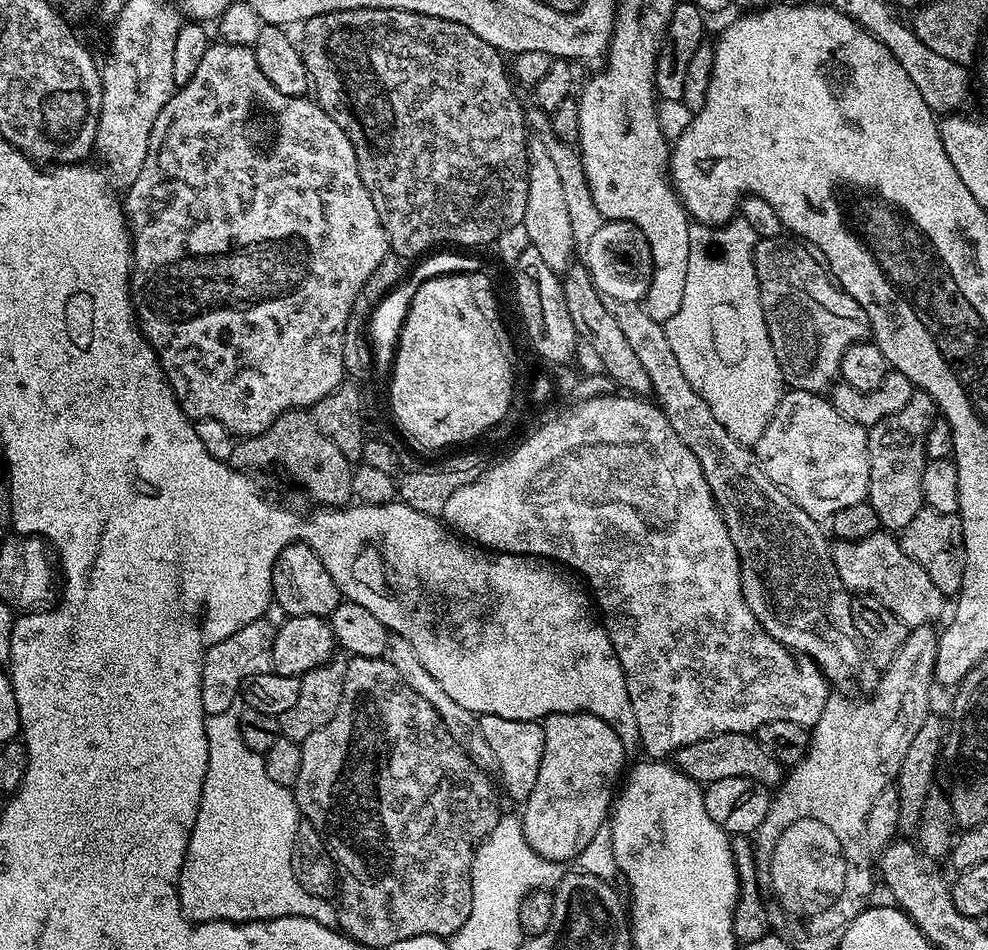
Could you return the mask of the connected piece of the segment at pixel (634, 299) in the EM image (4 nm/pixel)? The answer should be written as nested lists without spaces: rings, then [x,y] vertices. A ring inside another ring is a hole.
[[[625,220],[605,221],[583,247],[582,254],[585,267],[601,296],[637,304],[649,292],[653,276],[652,251],[641,228],[633,223]]]

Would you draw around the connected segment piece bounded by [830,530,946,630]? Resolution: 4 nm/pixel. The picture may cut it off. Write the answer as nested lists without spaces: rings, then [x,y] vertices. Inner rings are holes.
[[[877,530],[861,540],[837,539],[831,545],[830,551],[834,566],[838,570],[838,578],[842,578],[844,587],[849,593],[878,597],[882,606],[886,606],[886,610],[890,610],[897,616],[905,628],[911,630],[931,625],[936,622],[932,620],[938,619],[943,614],[946,597],[940,593],[938,586],[934,586],[934,582],[930,582],[930,576],[922,570],[922,566],[918,566],[918,562],[914,562],[902,550],[899,539],[893,533],[887,530]]]

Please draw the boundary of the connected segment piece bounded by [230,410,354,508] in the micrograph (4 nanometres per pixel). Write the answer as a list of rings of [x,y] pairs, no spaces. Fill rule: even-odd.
[[[311,411],[284,412],[266,431],[251,437],[245,444],[248,444],[245,448],[244,445],[237,446],[232,451],[232,467],[252,470],[252,467],[268,468],[273,464],[281,468],[316,506],[339,508],[353,499],[353,465],[344,457],[342,450],[338,450],[338,446],[334,446],[334,442],[330,442],[322,430],[318,430]]]

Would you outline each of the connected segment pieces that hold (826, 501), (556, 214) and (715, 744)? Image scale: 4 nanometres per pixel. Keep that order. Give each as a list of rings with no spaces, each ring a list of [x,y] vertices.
[[[785,391],[766,426],[762,438],[754,445],[760,469],[792,497],[794,503],[818,522],[827,521],[836,511],[862,503],[868,495],[868,434],[861,424],[850,422],[834,410],[831,399],[814,392]]]
[[[536,138],[528,145],[528,193],[526,194],[526,214],[523,224],[526,226],[528,243],[557,274],[563,274],[573,263],[572,250],[577,247],[571,234],[569,215],[566,212],[565,195],[557,167],[547,153],[543,139]]]
[[[727,732],[710,738],[702,738],[702,742],[690,742],[690,746],[682,746],[674,754],[674,763],[680,771],[701,786],[718,782],[722,778],[754,778],[765,784],[768,789],[775,790],[782,783],[782,766],[756,741],[755,735],[746,732]]]

